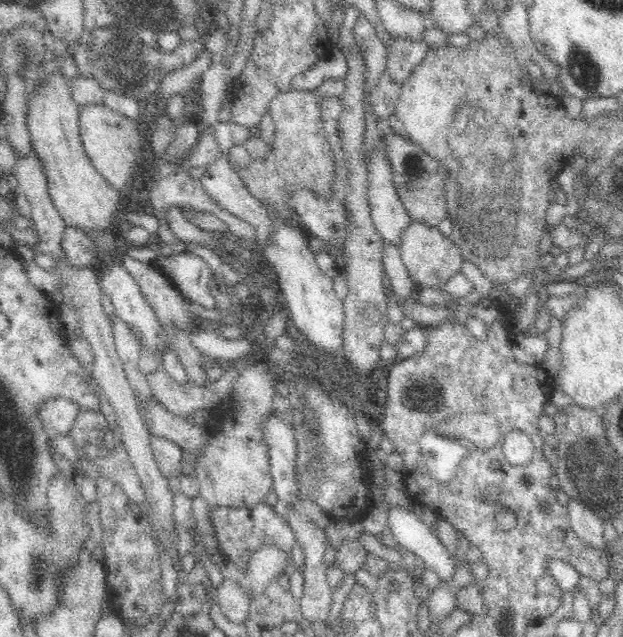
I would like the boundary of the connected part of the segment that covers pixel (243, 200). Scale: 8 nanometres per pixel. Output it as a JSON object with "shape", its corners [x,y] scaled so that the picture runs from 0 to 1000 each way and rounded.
{"shape":[[[358,242],[356,248],[343,251],[337,259],[324,264],[324,279],[321,283],[326,298],[353,323],[369,333],[374,339],[398,349],[413,366],[411,391],[419,391],[433,370],[433,347],[427,341],[427,330],[421,325],[416,314],[404,309],[395,297],[392,286],[374,270],[374,265],[366,256],[366,248]]]}

